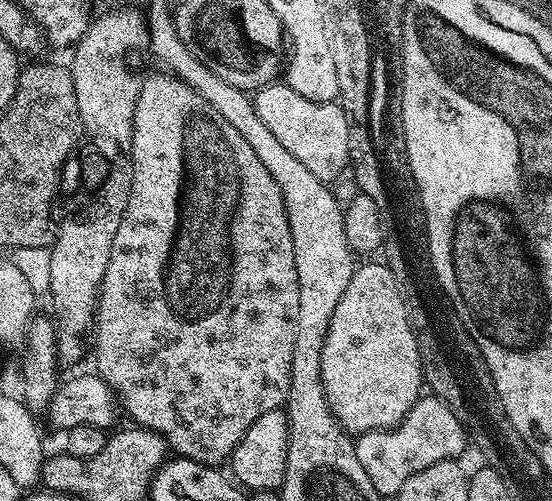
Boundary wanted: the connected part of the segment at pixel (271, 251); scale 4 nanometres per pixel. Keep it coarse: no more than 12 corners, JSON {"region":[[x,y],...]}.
{"region":[[142,82],[94,370],[220,468],[288,401],[294,240],[250,144]]}

